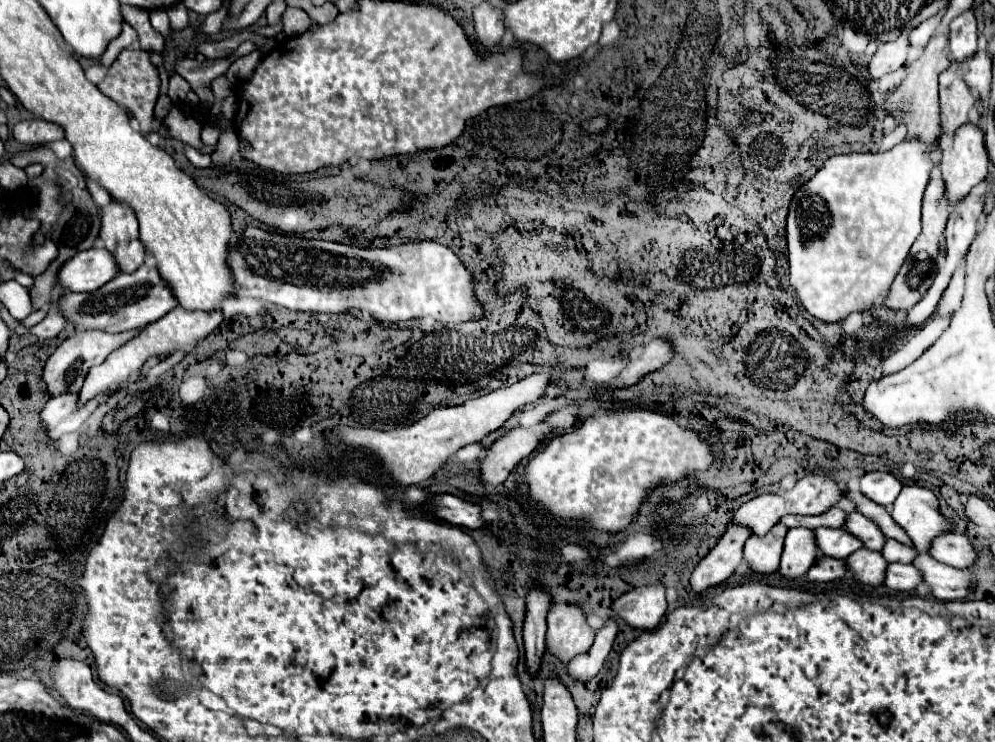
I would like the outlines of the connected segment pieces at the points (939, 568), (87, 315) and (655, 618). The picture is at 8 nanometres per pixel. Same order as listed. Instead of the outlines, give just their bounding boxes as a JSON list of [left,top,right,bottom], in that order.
[[912,551,974,601],[58,253,178,333],[610,585,666,631]]

